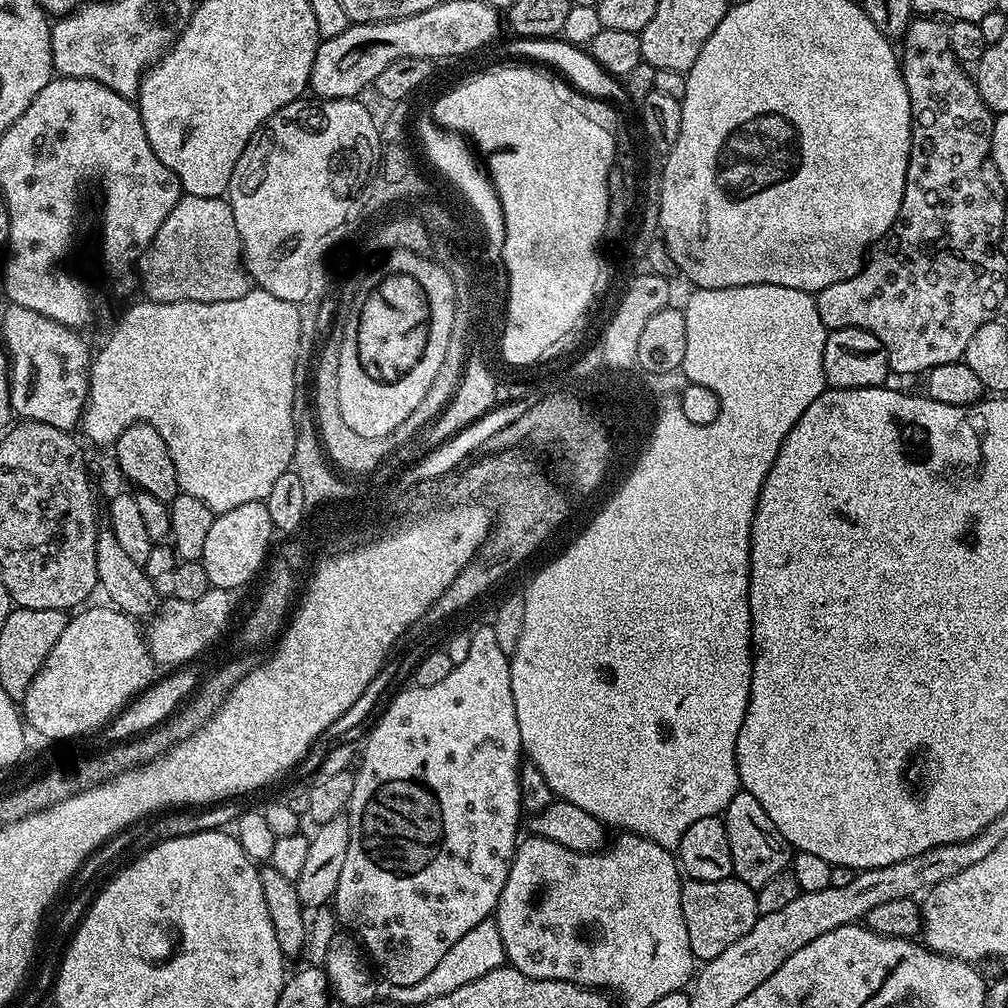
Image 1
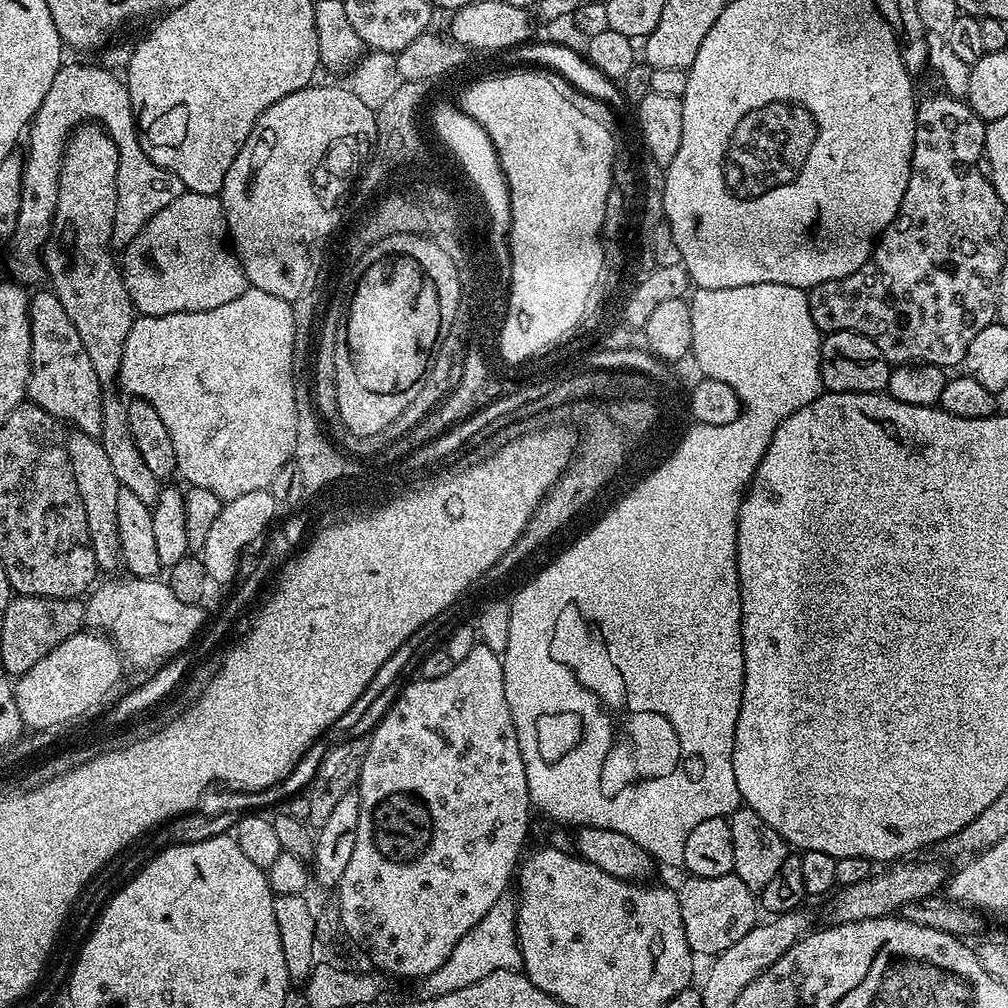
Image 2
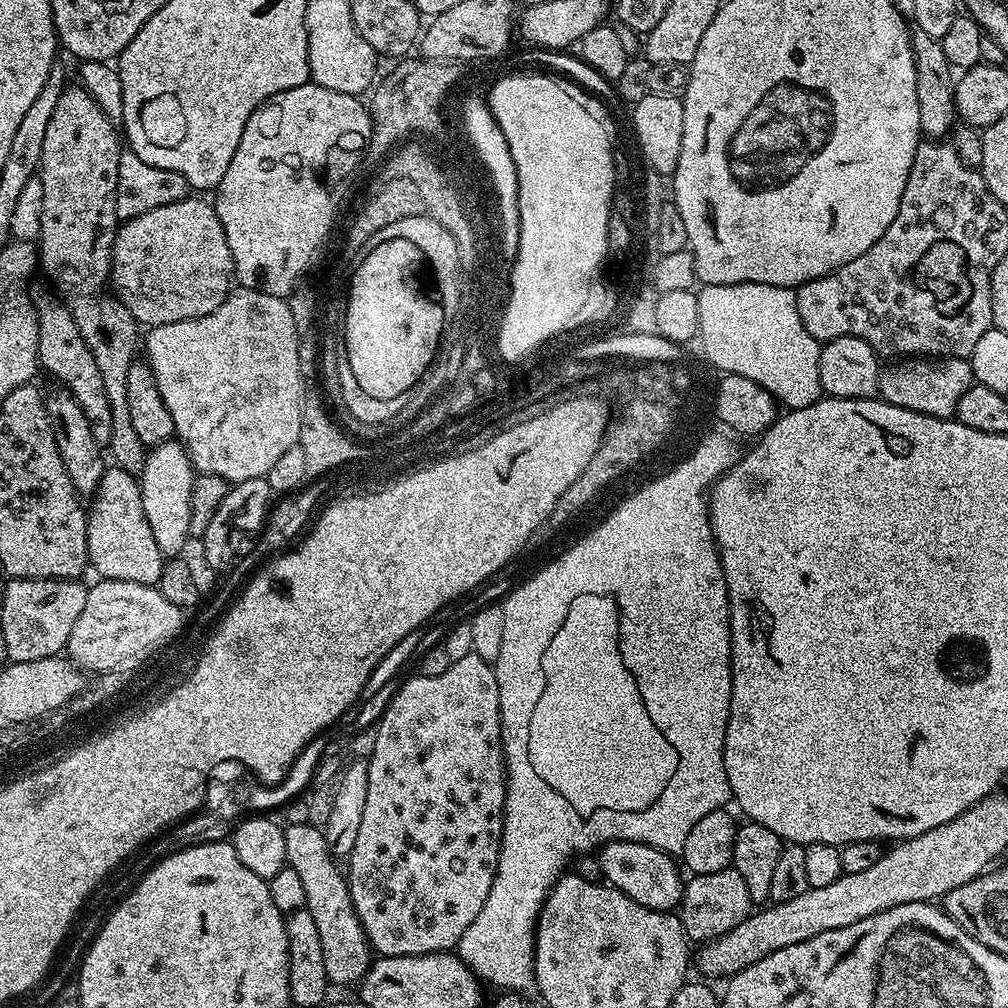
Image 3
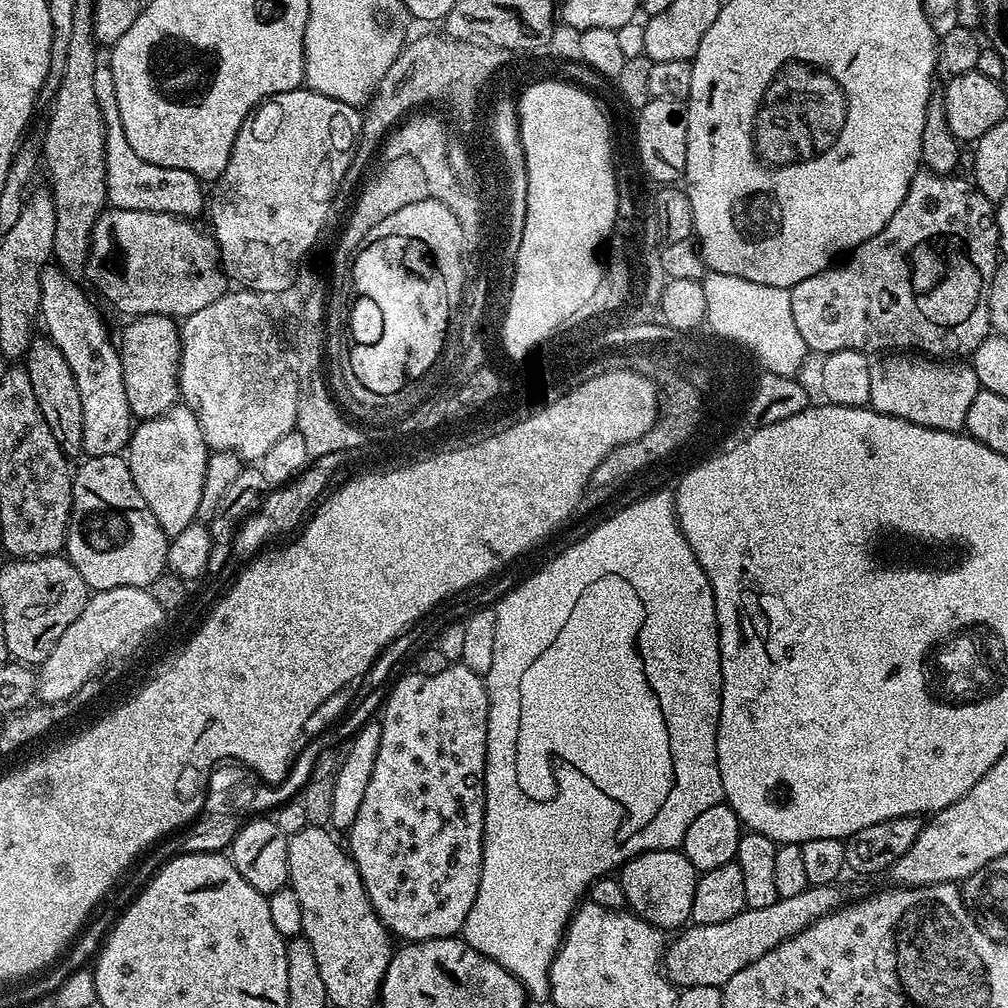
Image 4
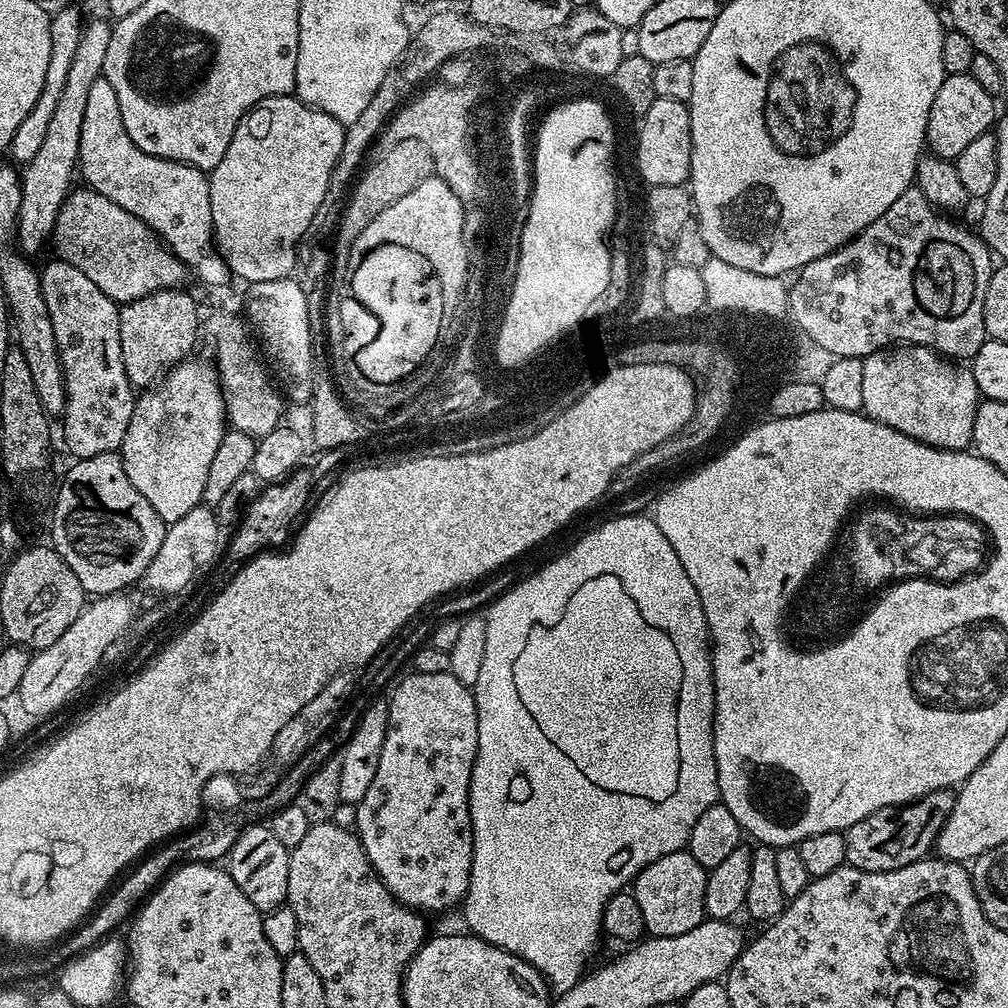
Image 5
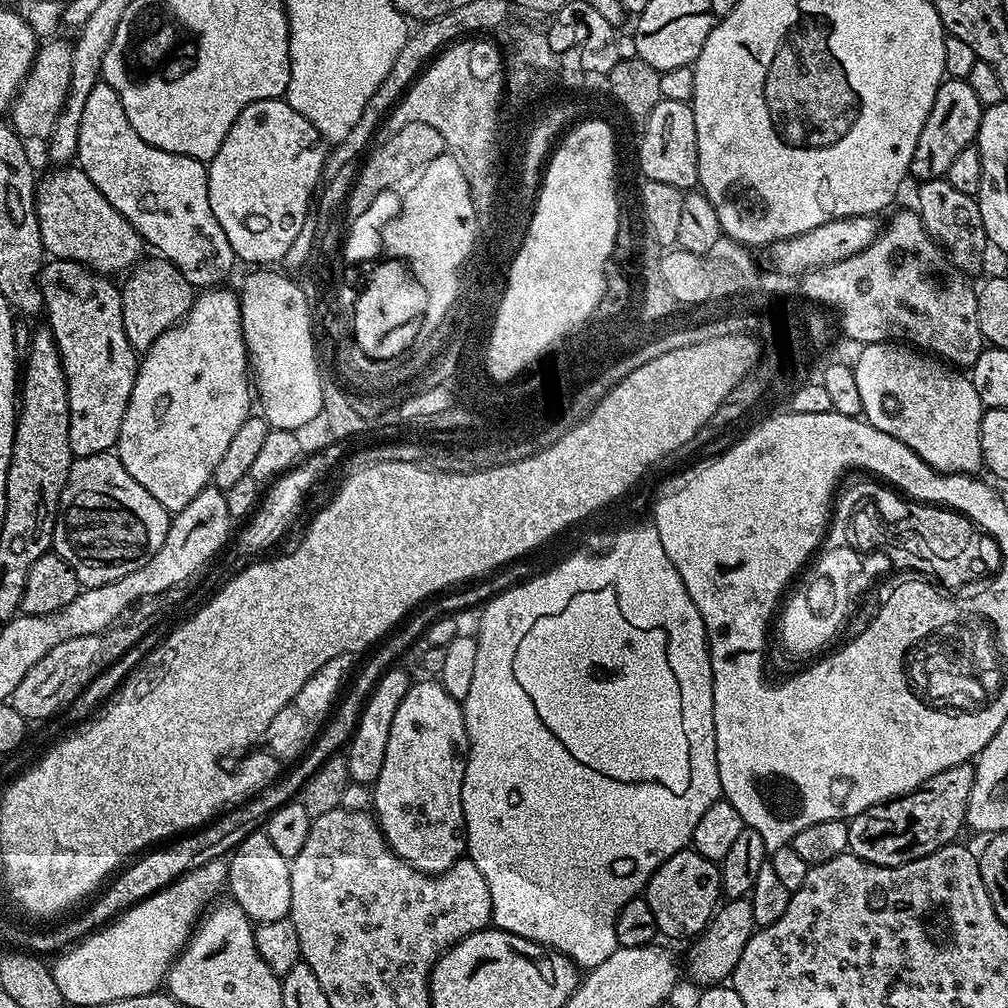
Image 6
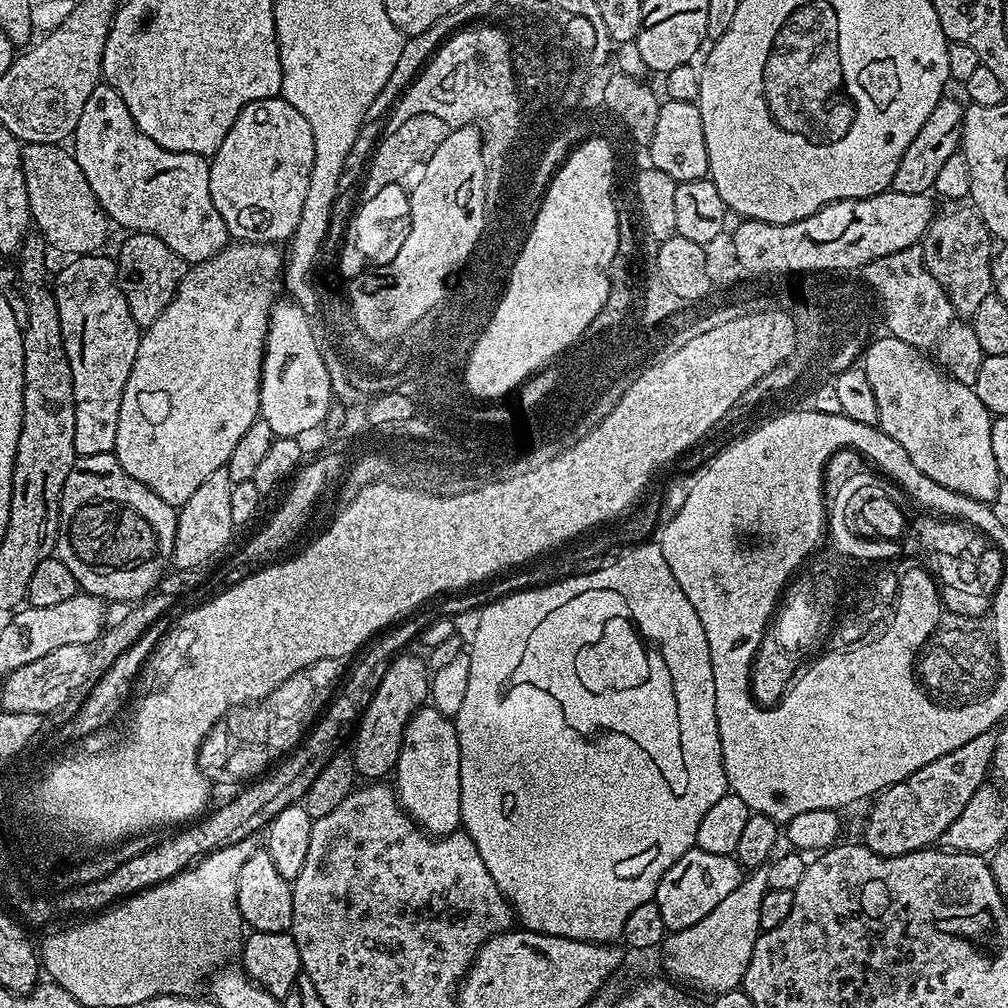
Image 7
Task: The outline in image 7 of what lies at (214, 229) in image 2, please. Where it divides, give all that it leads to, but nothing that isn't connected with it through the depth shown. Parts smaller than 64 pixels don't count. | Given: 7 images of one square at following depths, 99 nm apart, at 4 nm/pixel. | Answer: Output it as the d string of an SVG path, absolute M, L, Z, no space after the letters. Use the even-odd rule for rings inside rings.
M25 144L20 149L22 172L26 178L26 198L35 231L44 237L49 249L69 252L69 257L99 253L108 240L110 221L102 210L82 166L67 147L58 144Z

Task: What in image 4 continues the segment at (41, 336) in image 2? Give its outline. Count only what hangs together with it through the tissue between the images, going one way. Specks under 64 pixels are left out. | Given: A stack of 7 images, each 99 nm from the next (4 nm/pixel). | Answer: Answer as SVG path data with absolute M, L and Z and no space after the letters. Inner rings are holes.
M48 263L40 275L40 315L43 331L49 340L62 350L62 358L70 362L74 382L78 382L78 395L82 398L82 442L88 456L115 456L123 453L132 436L134 417L126 402L126 386L122 386L122 366L117 345L108 341L108 328L92 300L71 280L69 273L55 263Z

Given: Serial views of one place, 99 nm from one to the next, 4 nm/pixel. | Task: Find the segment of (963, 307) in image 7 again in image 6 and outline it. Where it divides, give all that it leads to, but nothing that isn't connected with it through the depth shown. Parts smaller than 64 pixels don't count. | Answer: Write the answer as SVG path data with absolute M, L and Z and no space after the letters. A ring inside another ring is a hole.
M947 178L938 180L926 180L919 185L920 188L916 192L915 211L919 212L920 220L924 224L924 228L932 239L948 253L952 259L952 263L965 274L973 274L984 264L984 251L989 251L990 245L988 235L982 226L982 214L980 213L980 202L976 196L970 194L962 194L962 190L954 190L954 186L950 186Z

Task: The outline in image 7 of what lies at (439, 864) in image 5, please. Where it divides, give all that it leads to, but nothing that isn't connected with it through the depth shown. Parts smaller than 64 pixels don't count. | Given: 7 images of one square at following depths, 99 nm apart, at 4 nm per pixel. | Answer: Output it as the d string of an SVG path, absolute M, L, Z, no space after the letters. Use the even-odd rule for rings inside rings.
M431 706L419 708L404 731L400 753L394 769L394 787L400 807L428 834L447 834L461 827L460 823L460 747L455 723Z

